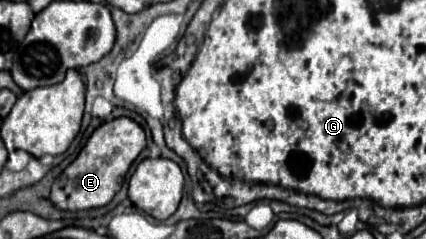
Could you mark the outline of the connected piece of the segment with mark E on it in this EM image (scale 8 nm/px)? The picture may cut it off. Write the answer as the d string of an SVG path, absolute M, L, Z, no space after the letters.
M118 117L108 123L102 123L92 133L80 155L74 159L74 163L70 163L62 171L62 175L54 181L50 201L54 203L54 207L62 211L82 211L108 205L120 191L130 165L144 147L146 147L146 135L136 121L128 117Z

